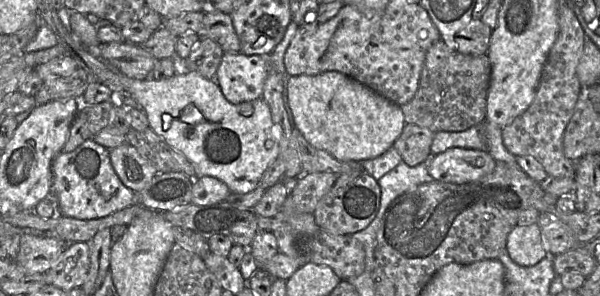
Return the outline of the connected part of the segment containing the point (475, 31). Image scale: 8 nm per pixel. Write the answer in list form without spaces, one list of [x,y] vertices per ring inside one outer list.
[[[472,19],[455,35],[457,51],[468,55],[487,54],[492,29],[480,19]]]

